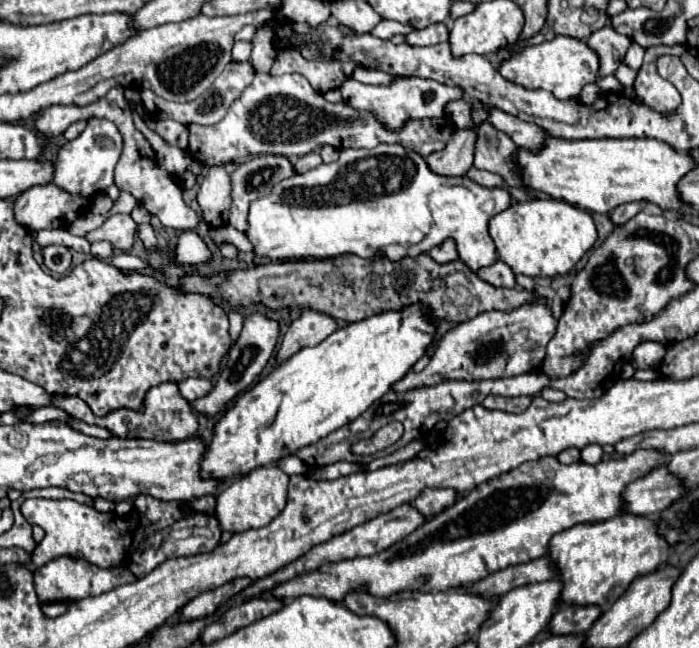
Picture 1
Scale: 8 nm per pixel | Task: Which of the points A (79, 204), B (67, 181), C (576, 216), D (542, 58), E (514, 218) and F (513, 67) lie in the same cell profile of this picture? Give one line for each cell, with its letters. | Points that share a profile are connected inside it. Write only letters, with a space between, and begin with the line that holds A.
A
B
C E
D F

